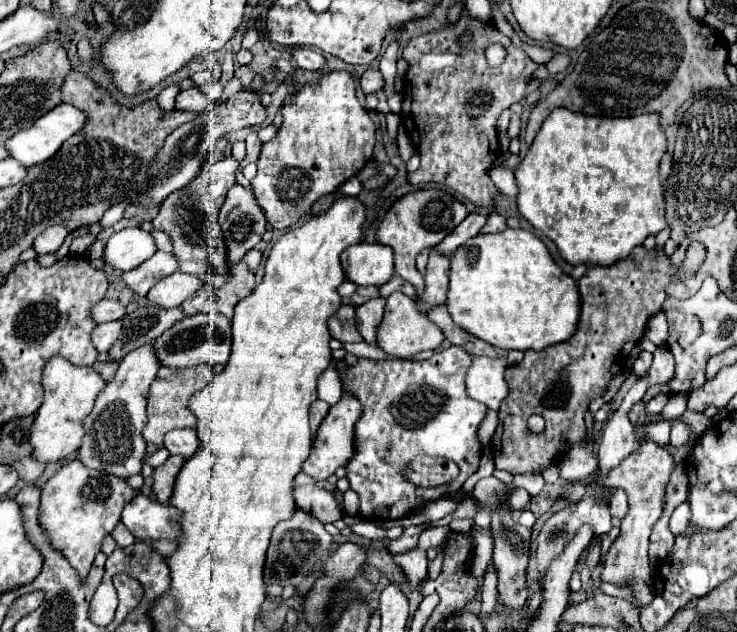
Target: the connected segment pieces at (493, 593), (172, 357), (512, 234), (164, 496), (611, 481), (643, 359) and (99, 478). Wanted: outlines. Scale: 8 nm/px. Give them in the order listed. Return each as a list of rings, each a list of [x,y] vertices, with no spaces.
[[[493,561],[487,565],[487,573],[485,573],[485,581],[483,581],[483,587],[481,587],[481,595],[483,595],[481,613],[491,613],[495,609],[495,603],[497,603],[497,577],[495,577]]]
[[[193,315],[177,321],[157,341],[157,357],[161,365],[195,367],[195,365],[225,365],[231,353],[231,321],[225,315]]]
[[[505,229],[493,235],[477,235],[453,253],[447,309],[461,329],[493,347],[507,351],[539,351],[543,347],[563,343],[575,333],[575,323],[579,323],[579,287],[571,275],[561,271],[537,235],[527,229]]]
[[[175,455],[175,457],[169,457],[159,469],[155,469],[153,491],[155,491],[155,495],[157,495],[157,499],[161,503],[169,503],[169,499],[173,495],[177,473],[183,467],[183,463],[185,463],[185,459],[179,457],[179,455]]]
[[[647,439],[633,455],[629,455],[619,467],[615,467],[609,475],[599,481],[599,486],[623,487],[627,497],[629,497],[629,511],[623,517],[621,523],[621,533],[619,539],[613,541],[607,559],[605,559],[605,569],[603,569],[603,581],[615,583],[615,585],[633,585],[635,593],[635,603],[645,607],[653,601],[653,575],[647,559],[647,545],[649,545],[649,535],[657,519],[663,515],[663,503],[665,503],[665,493],[669,485],[669,475],[677,467],[673,455],[669,455],[667,447]]]
[[[643,351],[643,353],[635,359],[635,363],[633,363],[633,373],[635,373],[635,377],[637,377],[637,379],[647,377],[647,373],[649,373],[649,369],[651,369],[651,363],[653,363],[653,355],[647,353],[647,351]]]
[[[79,459],[67,461],[41,489],[41,525],[49,533],[51,543],[59,549],[83,577],[101,551],[103,539],[115,529],[123,507],[137,495],[125,479],[99,469],[85,467]]]

